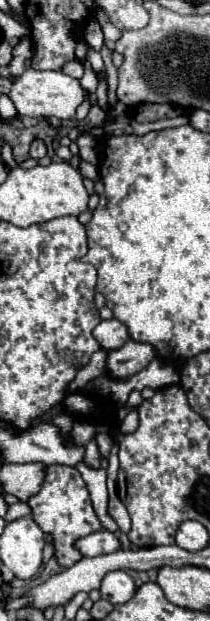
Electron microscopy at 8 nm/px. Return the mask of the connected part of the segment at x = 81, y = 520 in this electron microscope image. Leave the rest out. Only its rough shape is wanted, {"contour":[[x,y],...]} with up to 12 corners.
{"contour":[[46,466],[26,502],[52,536],[62,568],[76,540],[100,532],[90,492],[72,466]]}

